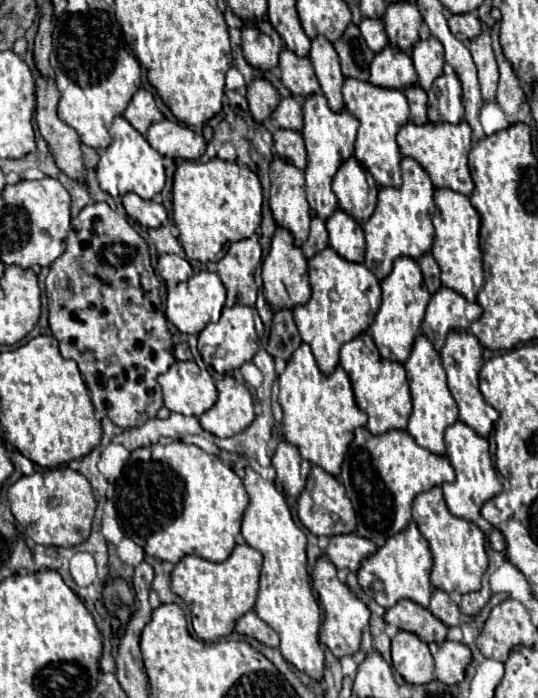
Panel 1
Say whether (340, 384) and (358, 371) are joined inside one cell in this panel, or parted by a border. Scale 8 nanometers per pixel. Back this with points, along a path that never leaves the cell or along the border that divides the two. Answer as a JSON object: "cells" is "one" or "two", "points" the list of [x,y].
{"cells":"two","points":[[339,363],[350,377],[358,406],[367,414],[367,424],[365,427]]}

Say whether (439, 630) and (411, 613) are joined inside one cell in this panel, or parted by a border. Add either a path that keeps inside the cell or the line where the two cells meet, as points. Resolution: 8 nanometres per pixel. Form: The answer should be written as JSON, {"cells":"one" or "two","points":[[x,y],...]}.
{"cells":"one","points":[[439,628]]}

